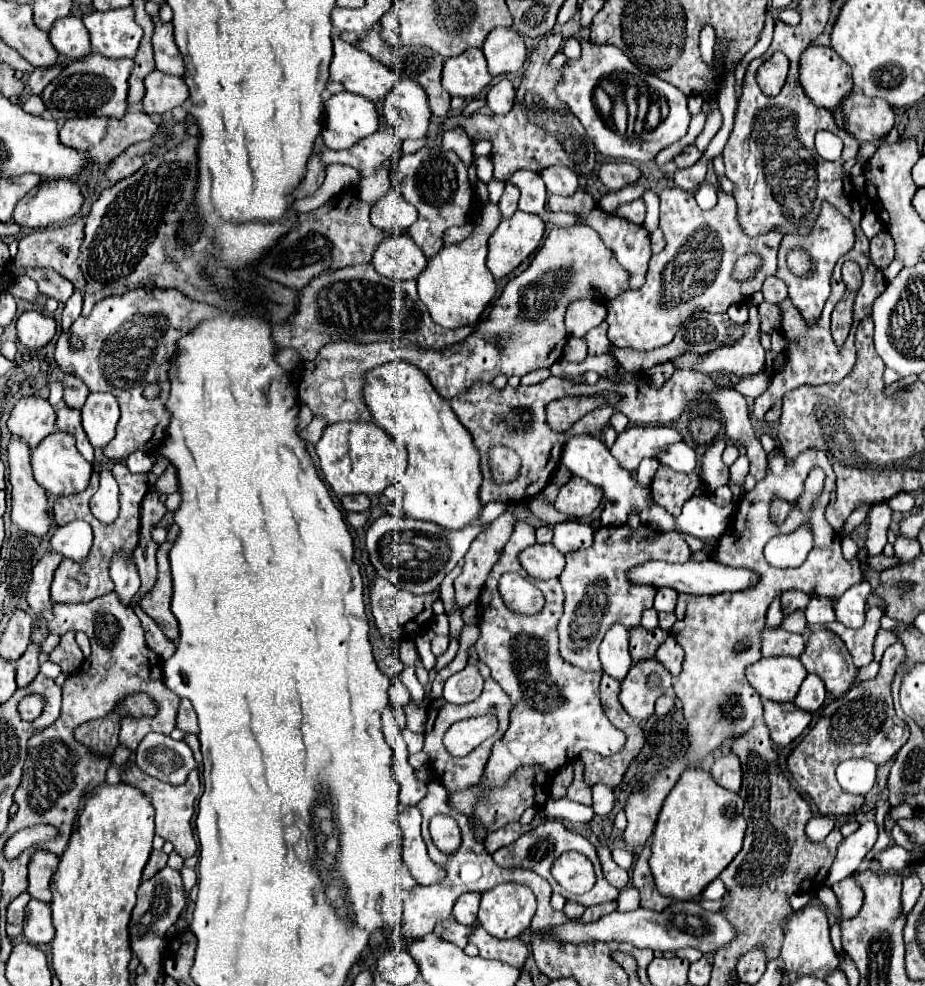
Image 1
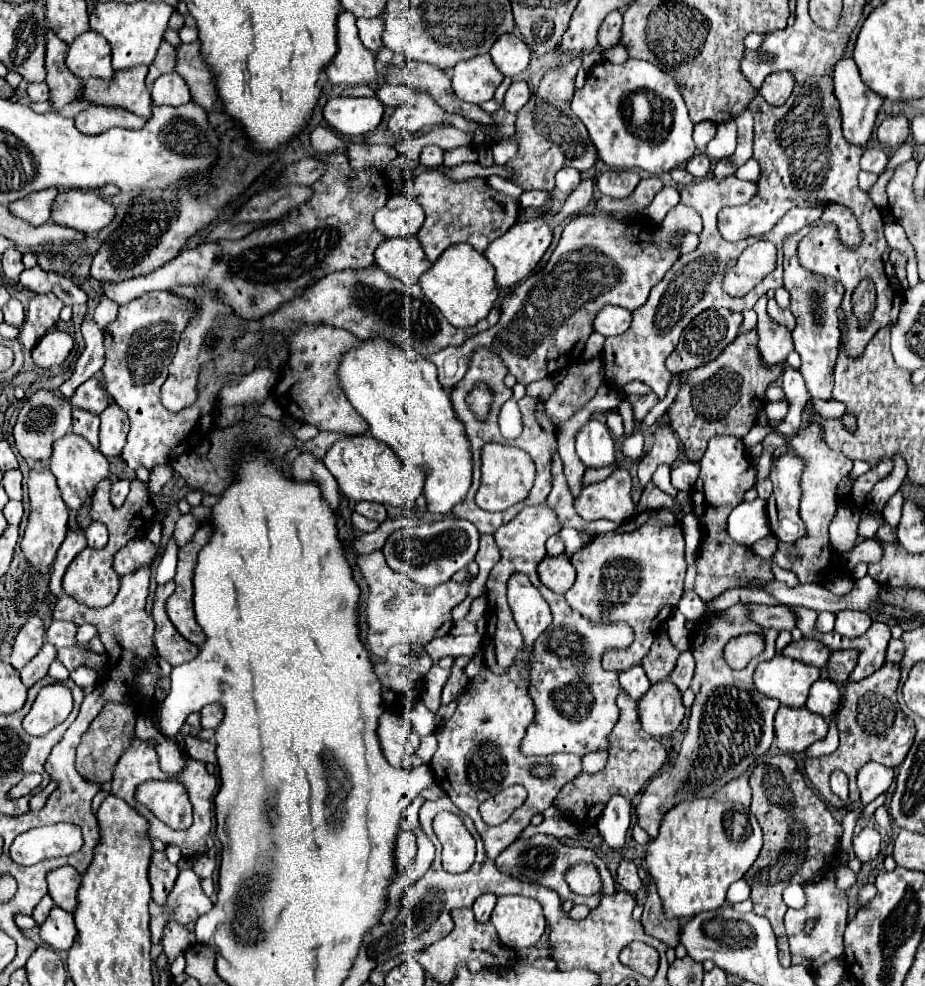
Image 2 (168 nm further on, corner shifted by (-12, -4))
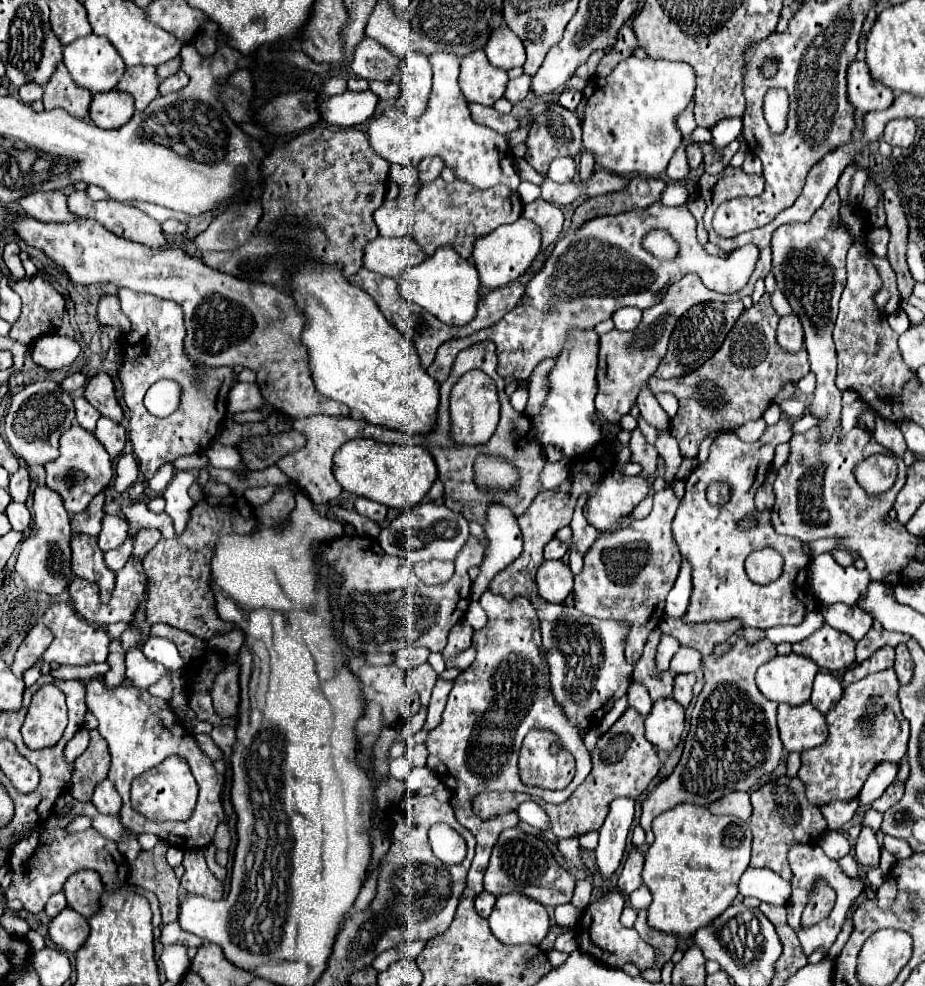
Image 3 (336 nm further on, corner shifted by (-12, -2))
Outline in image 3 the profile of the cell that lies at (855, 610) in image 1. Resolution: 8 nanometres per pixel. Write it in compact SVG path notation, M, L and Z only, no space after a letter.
M832 603L824 607L822 615L830 627L848 633L854 641L860 641L872 627L872 617L866 611L844 603Z

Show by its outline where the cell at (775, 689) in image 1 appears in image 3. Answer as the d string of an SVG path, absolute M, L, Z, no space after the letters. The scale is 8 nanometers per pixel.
M776 655L756 673L760 693L776 703L802 705L810 699L818 665L802 655Z

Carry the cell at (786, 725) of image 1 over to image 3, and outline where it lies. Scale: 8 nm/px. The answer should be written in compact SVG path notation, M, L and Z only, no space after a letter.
M780 703L778 705L778 729L784 749L790 751L806 751L822 745L828 737L826 719L822 713L814 709L814 705L802 703L798 707Z

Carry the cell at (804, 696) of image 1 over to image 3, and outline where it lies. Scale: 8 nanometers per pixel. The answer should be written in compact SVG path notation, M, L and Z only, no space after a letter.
M818 673L814 679L814 689L812 689L812 705L820 711L826 713L830 711L842 697L842 683L838 677L830 673Z

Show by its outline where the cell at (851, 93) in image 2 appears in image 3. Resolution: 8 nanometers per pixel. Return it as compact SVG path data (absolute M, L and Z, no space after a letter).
M854 61L848 67L848 99L856 111L868 113L888 109L894 101L894 93L886 85L870 79L870 69L864 61Z

